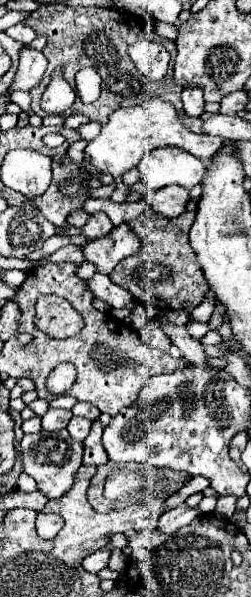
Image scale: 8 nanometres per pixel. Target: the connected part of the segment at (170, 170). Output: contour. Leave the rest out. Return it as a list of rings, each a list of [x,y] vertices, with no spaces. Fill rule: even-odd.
[[[162,147],[148,153],[138,167],[144,185],[152,191],[172,183],[192,189],[202,181],[206,171],[204,161],[178,147]]]

